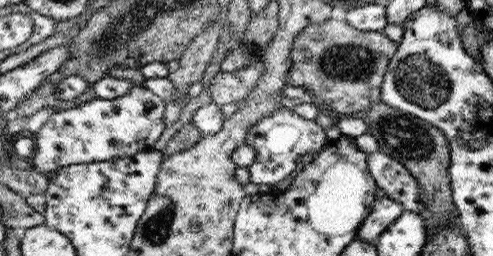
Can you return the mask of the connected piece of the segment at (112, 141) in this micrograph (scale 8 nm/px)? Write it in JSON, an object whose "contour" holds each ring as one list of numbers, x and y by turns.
{"contour":[[135,85,122,97,116,99,96,97,82,105,57,111,33,135,36,149,34,155,30,157,32,168,37,172,51,175,67,165,110,161,116,157,128,157,143,150,150,150,166,129,163,120,166,111,165,102,159,94,152,93,152,90]]}

